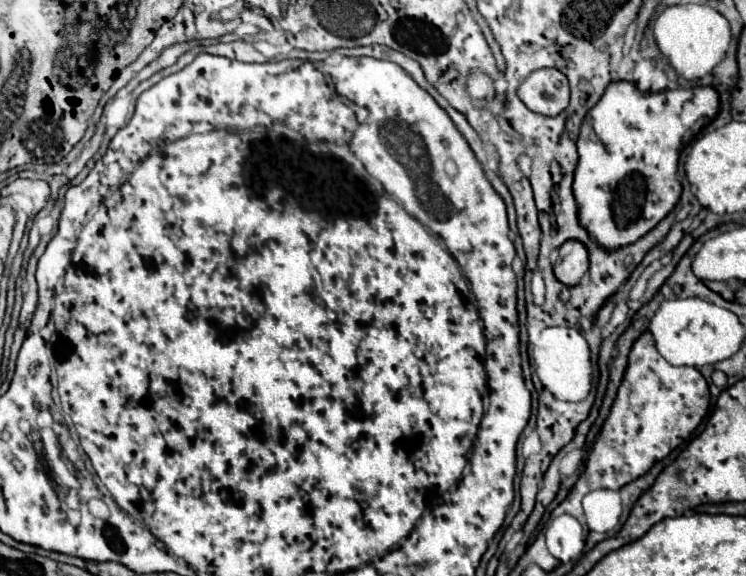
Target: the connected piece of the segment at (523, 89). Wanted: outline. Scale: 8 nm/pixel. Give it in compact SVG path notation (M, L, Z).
M558 69L532 71L518 87L520 101L534 113L554 117L568 107L568 79Z

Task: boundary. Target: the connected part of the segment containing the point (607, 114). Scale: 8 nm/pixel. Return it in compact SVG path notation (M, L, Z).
M614 81L602 99L586 113L578 137L578 167L574 175L574 197L580 205L580 223L608 251L630 245L656 227L678 203L682 183L676 179L684 133L702 117L716 119L718 91L714 87L678 87L664 91L640 91L632 81Z

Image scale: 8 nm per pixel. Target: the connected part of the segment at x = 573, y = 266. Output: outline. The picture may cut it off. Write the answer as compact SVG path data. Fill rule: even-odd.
M568 239L558 249L558 261L554 263L556 277L566 285L578 285L580 277L588 271L588 251L584 243Z

